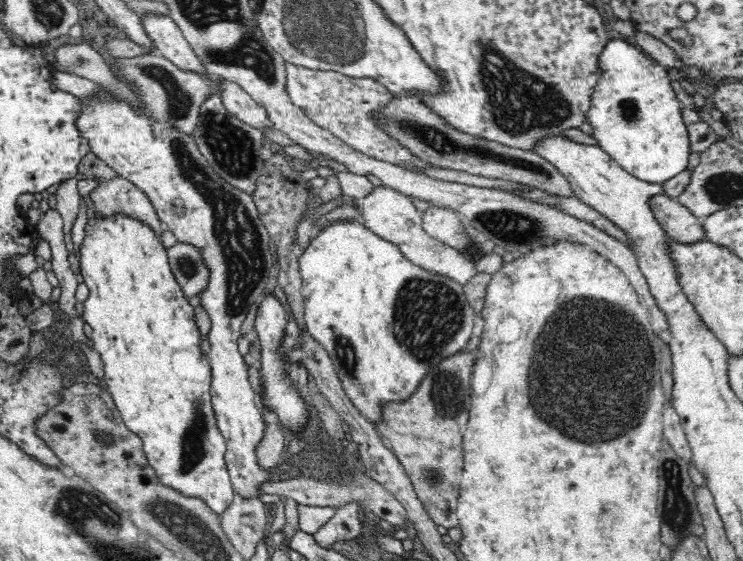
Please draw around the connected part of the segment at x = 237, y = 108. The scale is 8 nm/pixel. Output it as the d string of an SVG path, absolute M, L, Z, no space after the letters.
M222 81L221 88L223 88L221 99L229 113L258 130L275 128L266 109L260 106L239 84Z

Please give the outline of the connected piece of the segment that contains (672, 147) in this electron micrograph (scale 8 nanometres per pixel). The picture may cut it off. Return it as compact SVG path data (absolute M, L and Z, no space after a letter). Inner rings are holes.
M624 39L609 40L598 64L602 74L587 119L600 148L626 172L650 184L664 184L685 171L691 155L689 132L668 69Z

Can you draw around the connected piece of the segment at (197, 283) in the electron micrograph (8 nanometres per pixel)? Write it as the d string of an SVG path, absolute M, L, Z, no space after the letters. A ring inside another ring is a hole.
M177 241L167 248L167 255L172 273L186 296L199 296L206 290L210 282L210 267L199 248Z

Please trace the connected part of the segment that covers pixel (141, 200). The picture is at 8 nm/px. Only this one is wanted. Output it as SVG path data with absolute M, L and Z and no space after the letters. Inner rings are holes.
M119 176L105 184L100 183L90 193L90 197L94 199L96 212L100 214L101 219L124 213L150 226L156 235L162 234L161 221L147 194L124 177Z

